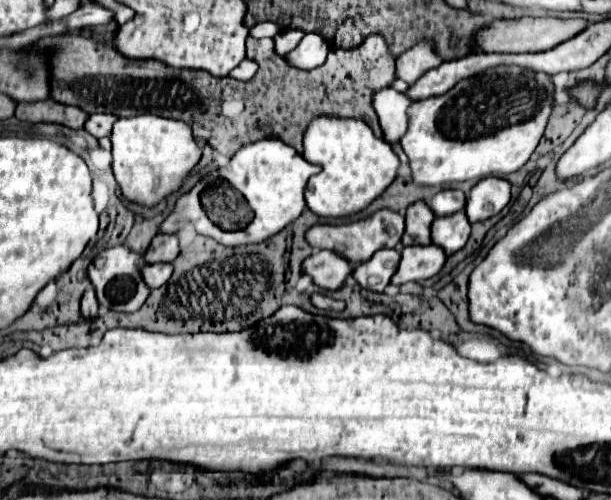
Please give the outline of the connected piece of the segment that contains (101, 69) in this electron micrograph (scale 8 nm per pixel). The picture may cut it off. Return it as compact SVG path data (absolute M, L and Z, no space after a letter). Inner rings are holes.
M58 35L58 37L42 37L34 45L38 45L40 51L48 51L50 55L50 99L64 103L64 105L76 105L84 109L86 113L116 113L118 117L134 117L142 113L152 113L168 119L182 119L192 127L194 139L204 139L212 149L216 149L222 155L232 157L236 149L250 145L254 141L260 141L266 135L266 129L270 129L280 141L294 147L296 151L302 151L302 135L308 127L308 123L314 117L320 115L332 115L332 117L360 117L366 121L376 137L382 137L382 129L378 125L378 117L372 109L372 93L382 87L390 87L396 79L394 69L394 55L390 53L388 45L382 41L380 35L370 35L360 47L354 47L350 51L332 49L328 53L328 59L324 65L312 69L312 71L300 71L290 67L276 51L272 39L252 39L248 37L248 43L254 43L254 51L248 55L258 55L258 73L250 81L236 81L230 77L212 77L208 71L202 69L176 69L168 67L160 61L148 59L148 61L136 61L120 55L114 45L104 45L92 39L86 39L82 35Z

